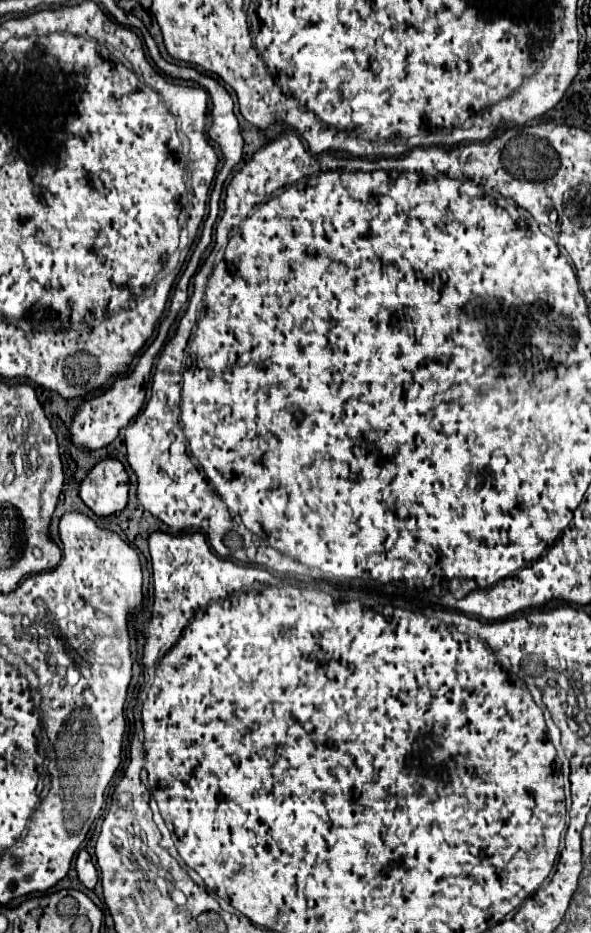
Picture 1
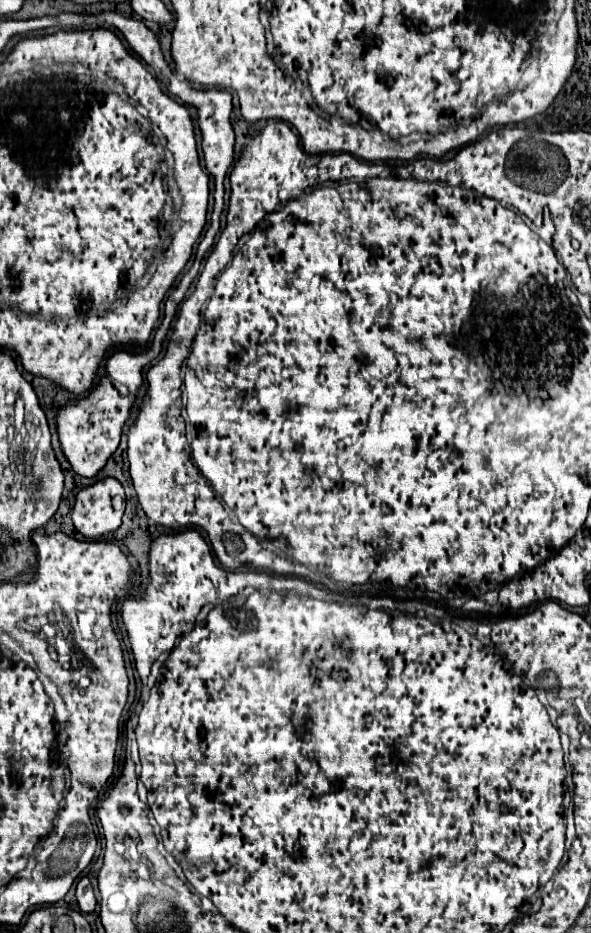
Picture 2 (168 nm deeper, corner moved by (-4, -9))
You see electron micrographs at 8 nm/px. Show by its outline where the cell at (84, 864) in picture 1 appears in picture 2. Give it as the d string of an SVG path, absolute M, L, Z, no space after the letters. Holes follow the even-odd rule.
M82 876L78 886L76 886L76 898L80 904L82 912L94 912L96 908L96 896L94 896L94 888L88 876Z

